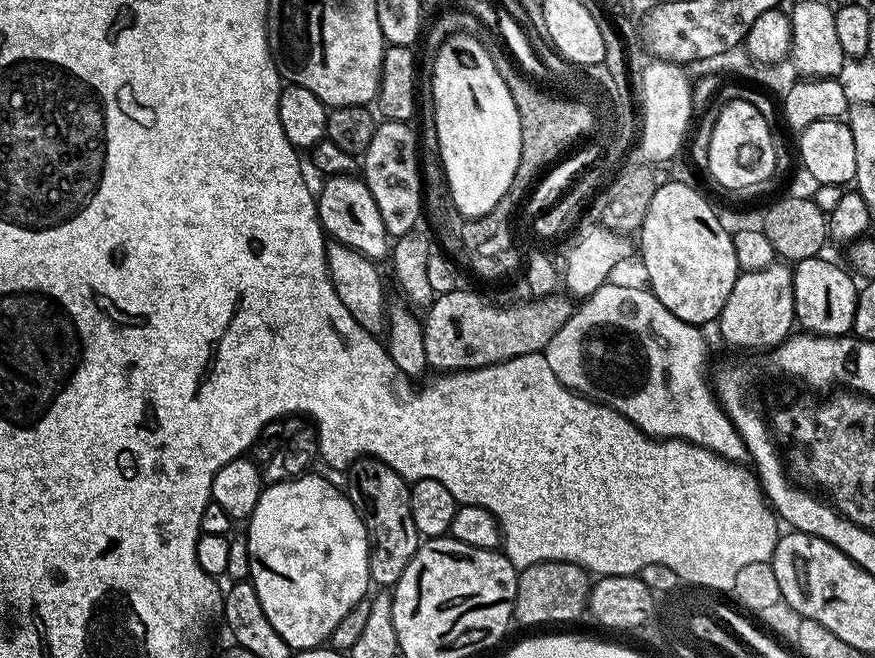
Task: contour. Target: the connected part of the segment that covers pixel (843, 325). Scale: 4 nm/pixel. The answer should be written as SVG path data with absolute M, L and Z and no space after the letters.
M819 255L798 261L792 268L792 298L795 323L805 333L817 336L846 336L853 331L858 284L842 269Z

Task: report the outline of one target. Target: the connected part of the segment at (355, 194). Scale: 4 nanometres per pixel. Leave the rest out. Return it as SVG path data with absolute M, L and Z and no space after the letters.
M355 175L350 176L329 176L323 181L320 192L318 188L318 199L316 201L316 212L320 215L320 227L331 239L337 240L340 244L345 244L347 248L352 248L356 252L361 252L370 260L383 261L390 252L390 237L386 226L382 222L382 214L378 214L378 202L374 202L374 194L365 186L363 179Z

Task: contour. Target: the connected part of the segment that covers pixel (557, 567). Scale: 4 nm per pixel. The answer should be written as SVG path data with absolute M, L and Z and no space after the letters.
M543 560L519 569L516 577L514 620L520 624L560 624L585 615L594 580L582 566L561 560Z

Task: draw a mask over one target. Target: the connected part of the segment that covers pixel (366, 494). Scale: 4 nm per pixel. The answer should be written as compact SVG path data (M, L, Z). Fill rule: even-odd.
M360 458L347 469L346 495L358 510L368 531L368 574L376 586L395 586L402 578L402 570L414 558L422 543L419 530L414 526L414 514L410 510L412 490L405 480L389 464L375 458Z

